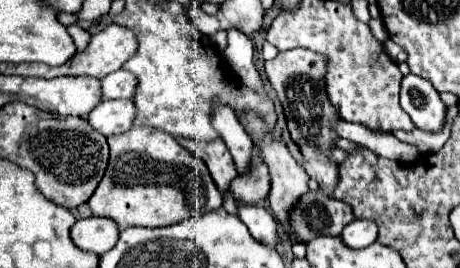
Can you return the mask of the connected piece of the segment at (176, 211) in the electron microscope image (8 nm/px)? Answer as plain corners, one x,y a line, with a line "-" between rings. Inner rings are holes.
132,125
126,133
108,137
108,145
110,161
100,185
88,199
88,207
92,215
116,221
120,231
124,231
126,227
164,227
182,221
184,217
198,217
200,213
208,213
212,209
222,207
222,193
218,193
218,187
212,181
204,161
192,157
192,153
188,153
188,149
184,149
172,135

